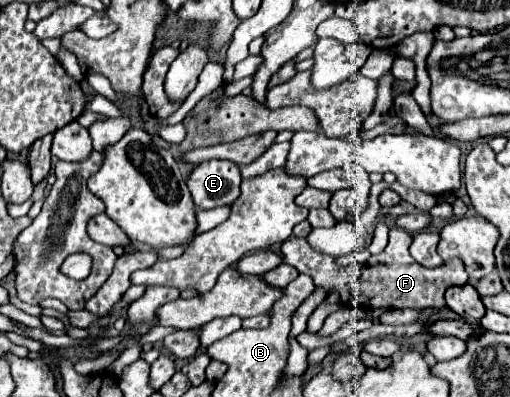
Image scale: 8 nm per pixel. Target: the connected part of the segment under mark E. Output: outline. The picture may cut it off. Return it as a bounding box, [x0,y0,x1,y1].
[186,159,240,209]

